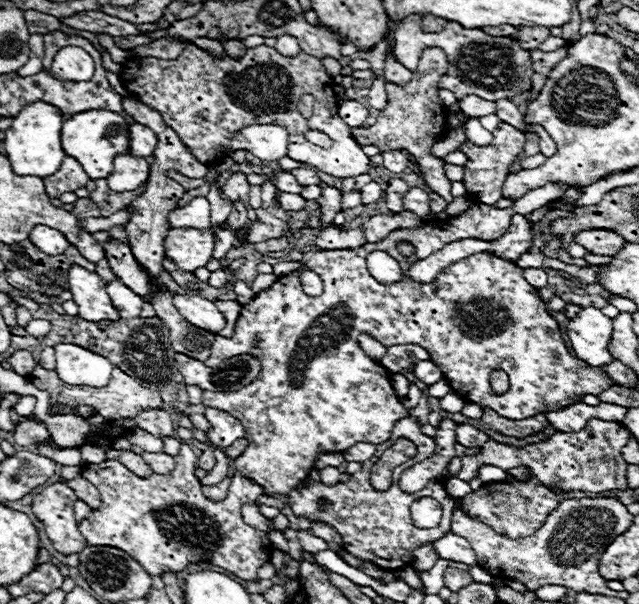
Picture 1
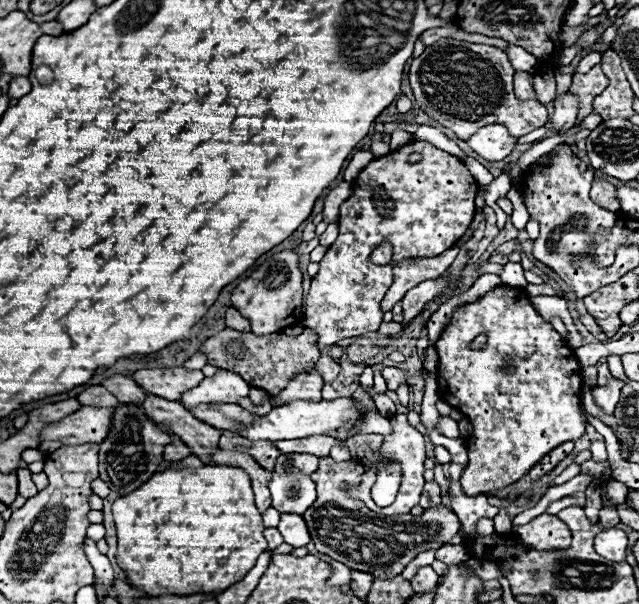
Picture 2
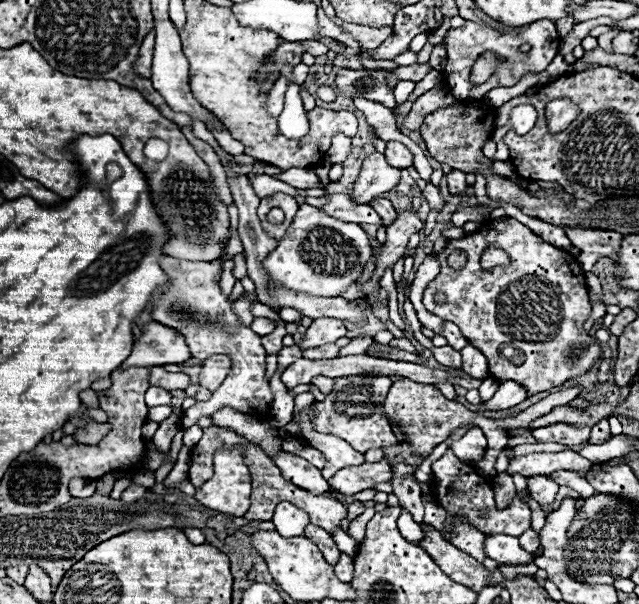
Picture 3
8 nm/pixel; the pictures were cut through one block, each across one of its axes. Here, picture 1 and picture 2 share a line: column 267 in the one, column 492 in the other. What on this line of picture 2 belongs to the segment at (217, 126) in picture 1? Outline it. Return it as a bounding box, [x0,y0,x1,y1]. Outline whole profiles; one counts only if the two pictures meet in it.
[410,38,548,140]

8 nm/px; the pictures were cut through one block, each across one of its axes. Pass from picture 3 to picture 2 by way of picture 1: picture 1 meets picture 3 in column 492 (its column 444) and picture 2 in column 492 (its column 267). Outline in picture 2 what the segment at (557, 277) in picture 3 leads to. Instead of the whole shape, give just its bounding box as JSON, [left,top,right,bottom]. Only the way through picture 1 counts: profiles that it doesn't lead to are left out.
[436,286,586,496]

